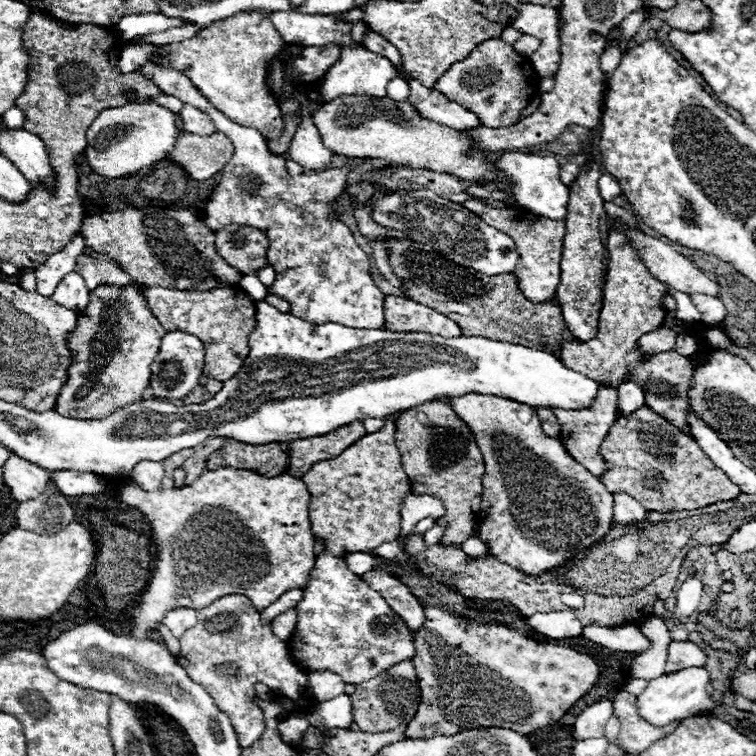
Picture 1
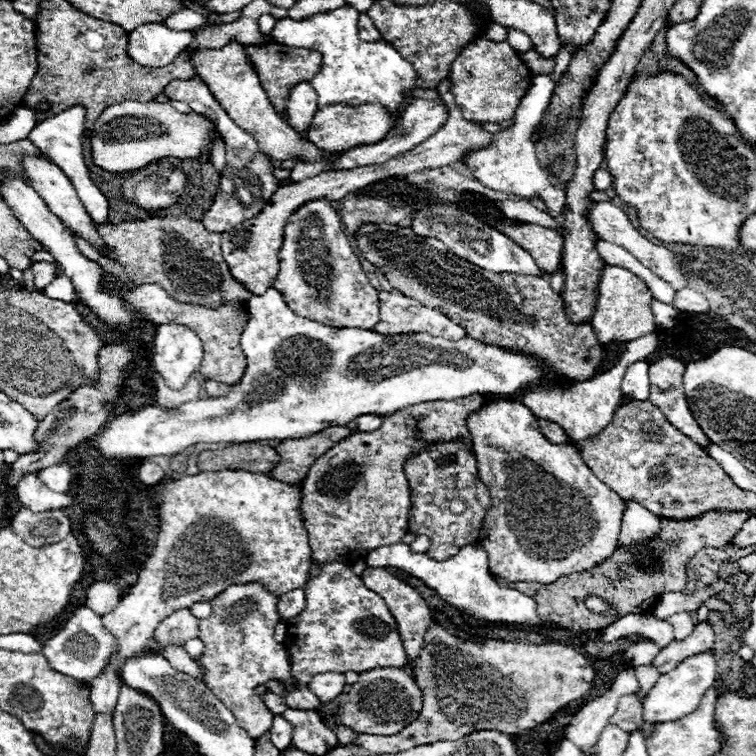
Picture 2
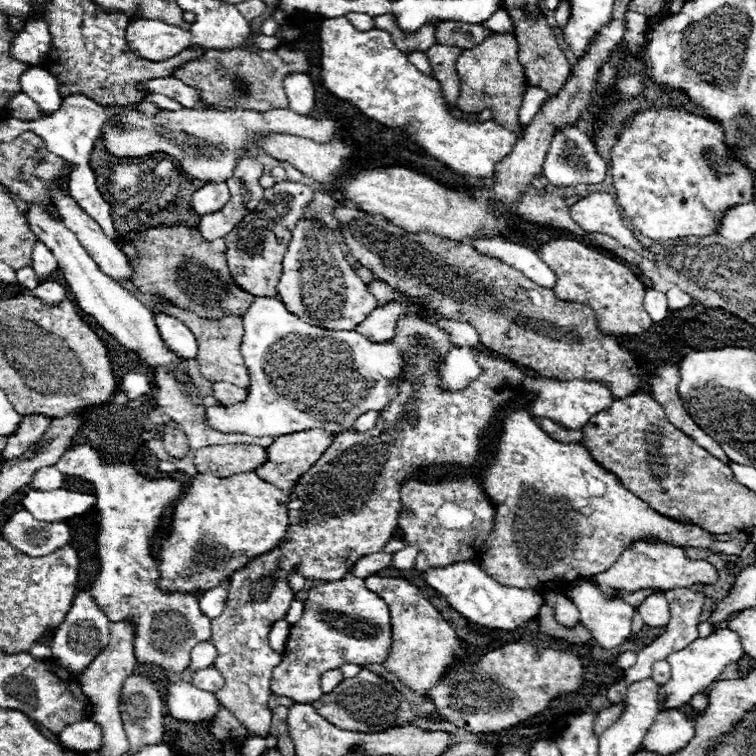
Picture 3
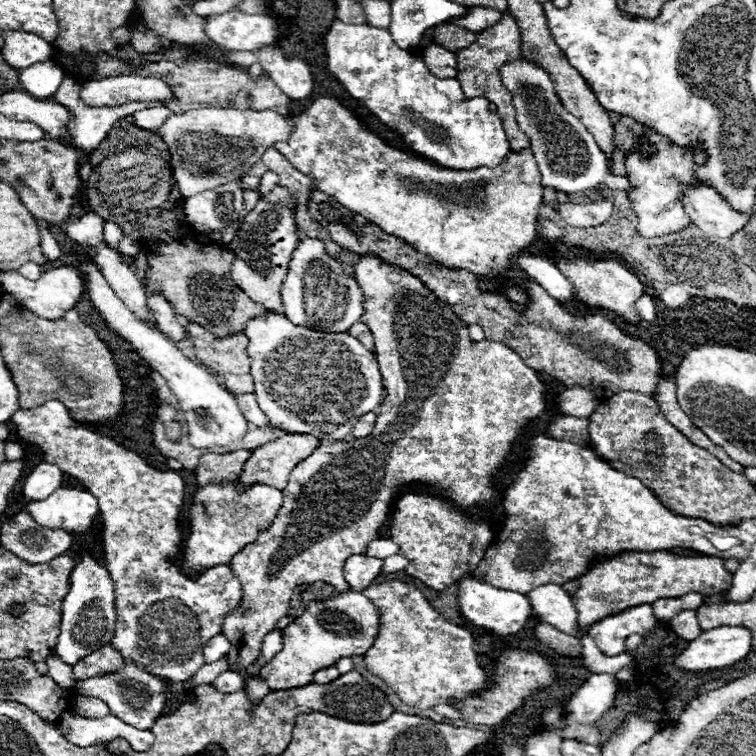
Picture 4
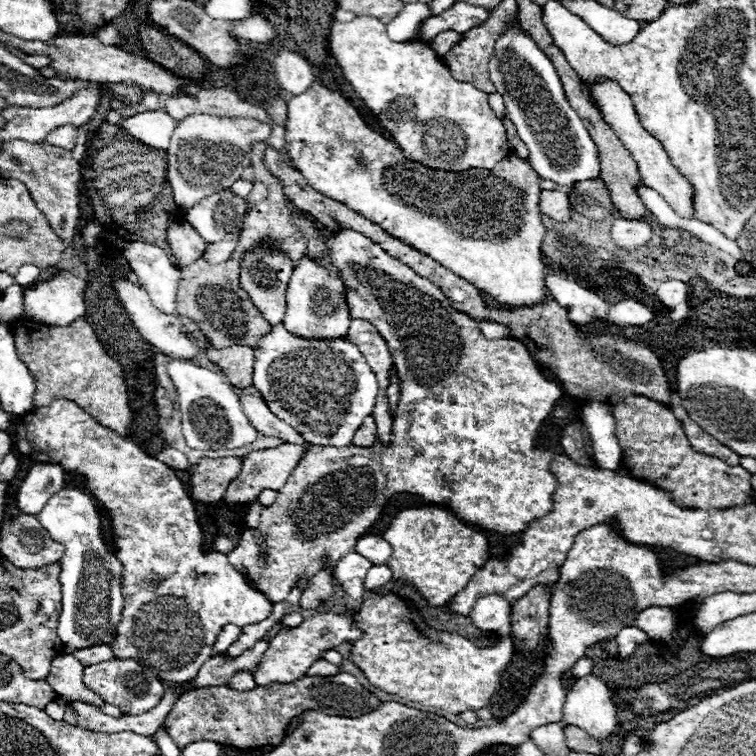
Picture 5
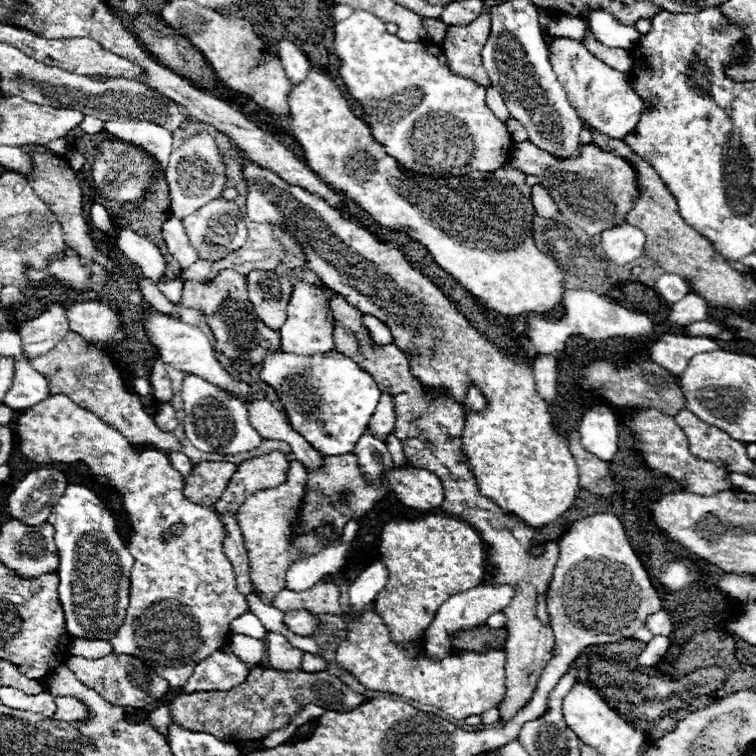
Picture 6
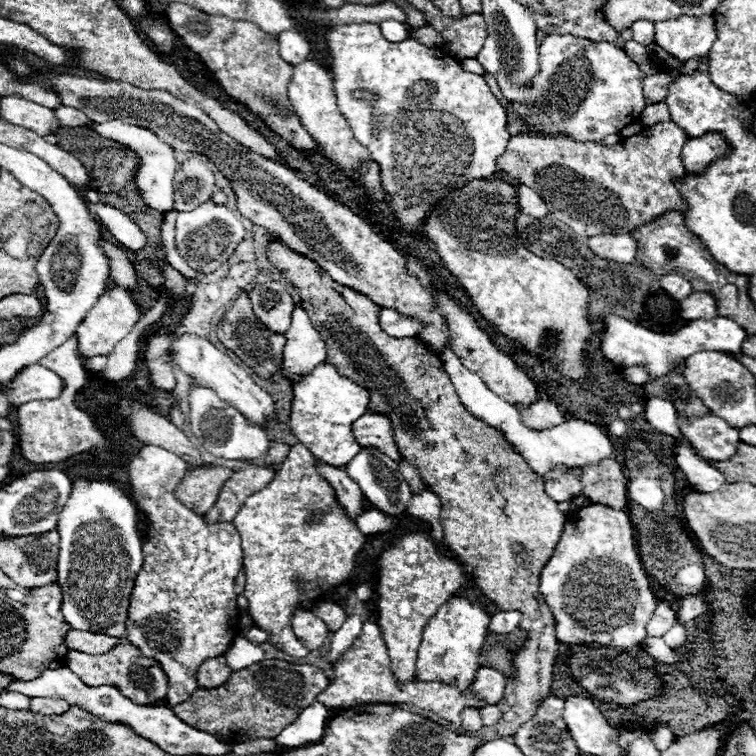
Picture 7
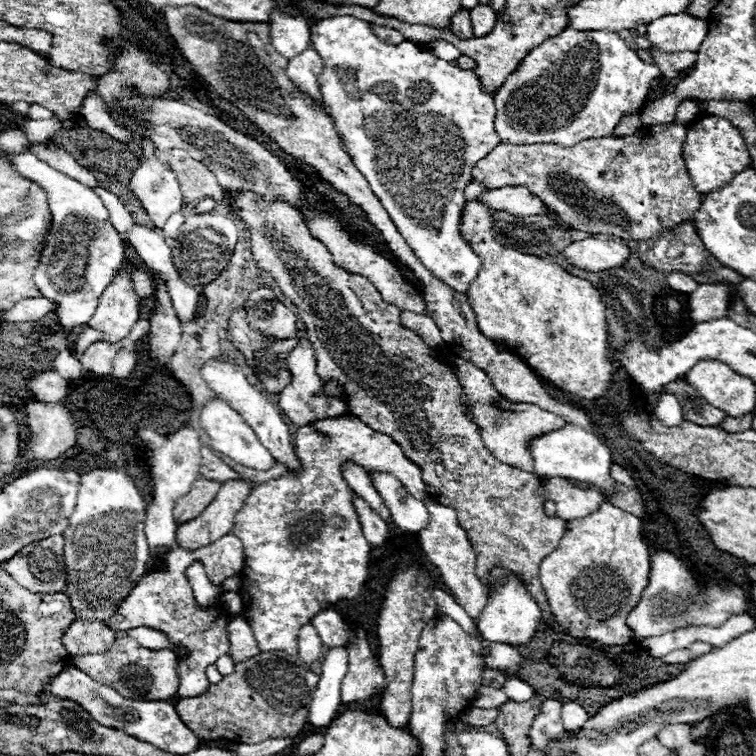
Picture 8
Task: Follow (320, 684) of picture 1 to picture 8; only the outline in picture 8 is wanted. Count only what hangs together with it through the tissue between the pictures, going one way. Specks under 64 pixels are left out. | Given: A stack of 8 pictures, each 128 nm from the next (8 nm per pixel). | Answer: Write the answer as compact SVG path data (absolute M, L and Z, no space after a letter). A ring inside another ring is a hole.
M354 414L318 420L298 428L294 434L294 448L302 462L302 472L288 472L284 478L256 486L236 514L232 528L232 534L242 540L246 552L238 590L242 596L242 612L252 626L254 638L258 640L258 648L262 652L282 650L286 654L296 654L298 630L304 624L310 624L318 612L336 608L338 602L356 600L364 588L368 578L370 546L362 534L362 524L352 504L354 492L342 476L344 462L356 462L366 472L390 472L392 476L398 476L398 482L406 488L406 492L410 492L410 496L416 500L430 500L426 482L422 480L422 470L404 456L402 448L390 436L372 430Z

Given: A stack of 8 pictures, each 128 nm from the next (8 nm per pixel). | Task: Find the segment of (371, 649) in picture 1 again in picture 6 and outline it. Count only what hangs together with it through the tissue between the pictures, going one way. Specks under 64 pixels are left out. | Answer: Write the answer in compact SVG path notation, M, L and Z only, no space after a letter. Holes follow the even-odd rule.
M266 632L268 660L276 670L298 670L302 662L302 650L290 646L290 642L276 632Z

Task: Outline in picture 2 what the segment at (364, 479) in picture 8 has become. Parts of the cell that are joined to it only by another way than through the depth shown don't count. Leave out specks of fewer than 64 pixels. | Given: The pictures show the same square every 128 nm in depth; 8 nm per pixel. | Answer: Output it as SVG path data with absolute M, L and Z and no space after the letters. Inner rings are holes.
M268 288L264 294L260 296L252 296L246 304L248 308L248 322L246 322L246 328L244 328L244 334L242 334L242 348L244 348L244 356L246 356L246 362L248 362L248 368L244 372L244 378L232 386L232 392L228 396L222 396L222 398L206 398L206 400L196 400L196 402L186 402L174 410L162 410L158 406L146 406L142 408L140 412L134 412L134 414L122 414L114 420L108 422L108 426L96 434L92 440L94 440L94 446L102 452L102 456L106 458L148 458L148 456L156 456L156 454L164 454L164 456L170 456L170 454L176 454L196 442L258 442L258 440L286 440L286 438L304 438L304 436L310 436L314 432L320 432L328 426L346 426L348 422L356 420L356 416L360 414L380 414L380 416L390 416L392 412L396 410L402 410L402 408L408 408L408 406L414 406L414 404L420 404L420 402L432 402L432 400L458 400L458 398L464 398L464 396L470 396L474 392L482 392L482 394L514 394L518 396L520 394L520 386L526 386L526 384L532 384L532 382L556 382L556 384L568 384L570 380L560 376L558 372L554 372L552 368L542 368L536 358L532 356L524 356L524 354L518 354L518 352L506 352L498 346L490 346L490 344L484 344L480 340L474 340L474 338L462 338L458 342L452 342L452 340L446 340L446 338L438 338L438 336L430 336L430 334L424 334L424 332L418 332L418 334L402 334L402 336L384 336L384 334L376 334L376 332L370 332L370 330L364 330L364 328L334 328L334 326L324 326L324 324L318 324L318 322L312 322L312 320L306 320L298 314L294 314L286 302L282 300L282 294L274 288Z

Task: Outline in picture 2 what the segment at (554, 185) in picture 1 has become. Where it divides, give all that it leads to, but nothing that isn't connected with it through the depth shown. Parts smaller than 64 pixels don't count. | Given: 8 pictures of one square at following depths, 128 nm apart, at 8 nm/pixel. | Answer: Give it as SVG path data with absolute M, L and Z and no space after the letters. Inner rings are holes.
M534 76L532 84L528 88L528 92L522 98L516 114L514 114L514 124L508 130L496 132L492 134L492 142L486 148L474 150L468 156L462 158L462 164L466 164L466 168L488 188L492 190L508 190L512 194L518 194L522 198L528 196L542 196L548 204L548 212L556 218L560 216L562 208L564 208L564 200L566 194L562 188L556 188L550 184L548 174L538 166L536 156L534 156L534 144L530 142L530 134L534 130L534 126L540 122L546 106L550 104L552 92L554 92L554 80L550 76Z

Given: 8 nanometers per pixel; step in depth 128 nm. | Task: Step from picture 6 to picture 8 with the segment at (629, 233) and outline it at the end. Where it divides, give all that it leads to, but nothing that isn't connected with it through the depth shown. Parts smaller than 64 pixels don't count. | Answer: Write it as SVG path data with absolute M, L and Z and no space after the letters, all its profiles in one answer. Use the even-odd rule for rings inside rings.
M588 236L572 242L564 252L564 260L588 272L602 272L606 268L622 266L630 250L624 242L610 236Z

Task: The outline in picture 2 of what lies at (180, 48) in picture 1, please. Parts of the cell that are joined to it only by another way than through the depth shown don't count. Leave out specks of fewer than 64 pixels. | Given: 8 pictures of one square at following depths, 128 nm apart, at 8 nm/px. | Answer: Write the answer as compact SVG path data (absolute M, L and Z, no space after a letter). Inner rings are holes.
M228 44L222 50L206 50L206 48L196 48L192 62L196 66L196 76L200 76L200 80L210 88L210 92L214 92L214 98L222 104L222 108L226 108L226 114L242 128L246 128L246 132L250 132L254 136L254 140L258 140L258 146L262 148L262 152L266 152L266 156L270 156L272 160L288 160L294 158L296 162L320 162L322 160L322 150L316 148L312 142L300 138L298 132L294 132L286 120L274 112L250 60L246 58L246 54L242 52L244 46L240 44Z

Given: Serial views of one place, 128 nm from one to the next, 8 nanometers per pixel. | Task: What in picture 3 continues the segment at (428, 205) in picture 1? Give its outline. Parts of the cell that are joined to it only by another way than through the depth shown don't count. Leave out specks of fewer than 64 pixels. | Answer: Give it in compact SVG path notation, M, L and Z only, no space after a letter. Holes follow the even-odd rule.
M476 238L476 240L472 240L472 244L480 252L490 254L490 256L498 258L500 262L516 268L518 272L522 272L536 284L542 284L544 288L556 286L556 274L542 262L542 258L538 256L536 250L526 248L522 244L502 240L502 238Z

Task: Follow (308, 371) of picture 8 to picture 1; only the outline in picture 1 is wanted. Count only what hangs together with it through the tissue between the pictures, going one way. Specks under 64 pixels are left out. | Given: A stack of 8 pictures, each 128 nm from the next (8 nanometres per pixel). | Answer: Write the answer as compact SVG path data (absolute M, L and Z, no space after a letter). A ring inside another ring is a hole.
M140 66L138 70L150 76L162 92L172 94L162 94L154 98L154 102L170 108L172 112L180 112L180 100L186 100L208 114L216 124L216 130L228 136L234 144L234 156L222 170L222 178L206 204L204 222L212 230L220 230L228 224L246 224L268 232L272 240L268 260L278 272L276 282L270 286L270 294L286 300L294 316L310 320L312 324L334 320L338 324L350 324L350 328L382 328L384 294L372 282L368 256L360 250L348 226L332 218L334 196L344 190L348 172L366 158L354 158L340 168L326 168L324 172L308 174L304 172L292 178L286 172L286 160L270 154L268 144L262 140L258 130L240 126L216 110L184 74L172 68L154 66Z

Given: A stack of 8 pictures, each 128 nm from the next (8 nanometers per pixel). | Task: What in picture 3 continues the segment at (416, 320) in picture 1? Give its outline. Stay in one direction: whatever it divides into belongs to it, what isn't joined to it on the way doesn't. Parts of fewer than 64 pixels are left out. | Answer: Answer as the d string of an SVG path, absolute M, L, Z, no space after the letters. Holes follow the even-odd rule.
M386 304L382 308L376 308L362 324L358 324L358 328L354 328L356 332L362 332L368 340L390 340L390 336L394 336L394 326L396 326L396 316L400 314L398 304ZM440 318L438 322L444 330L450 332L450 338L458 346L478 346L480 340L476 336L476 330L468 322L450 322L446 318Z

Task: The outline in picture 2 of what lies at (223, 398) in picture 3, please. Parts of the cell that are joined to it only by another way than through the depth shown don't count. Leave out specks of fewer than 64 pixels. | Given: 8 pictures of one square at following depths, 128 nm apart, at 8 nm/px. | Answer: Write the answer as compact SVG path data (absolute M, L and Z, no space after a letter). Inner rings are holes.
M206 380L206 382L204 382L204 388L206 388L208 396L218 398L218 396L226 396L226 394L230 392L230 388L232 388L232 386L222 384L222 382L216 382L216 380Z

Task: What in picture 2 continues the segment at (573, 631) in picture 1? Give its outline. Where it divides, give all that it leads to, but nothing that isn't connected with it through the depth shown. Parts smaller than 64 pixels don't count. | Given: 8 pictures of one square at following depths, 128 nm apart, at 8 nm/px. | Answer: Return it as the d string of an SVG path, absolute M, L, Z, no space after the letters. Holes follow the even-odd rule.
M392 544L392 546L382 546L376 548L374 552L368 552L366 556L366 566L370 568L386 568L386 566L394 566L400 568L408 574L412 574L414 578L422 580L428 588L436 590L438 596L442 600L446 600L448 604L464 610L466 614L484 620L484 622L494 622L494 624L528 624L545 629L558 629L557 624L542 622L536 614L536 602L534 598L500 586L488 572L488 556L486 552L476 546L476 544L468 544L464 546L456 556L448 558L448 560L432 560L426 554L412 554L410 548L406 544Z

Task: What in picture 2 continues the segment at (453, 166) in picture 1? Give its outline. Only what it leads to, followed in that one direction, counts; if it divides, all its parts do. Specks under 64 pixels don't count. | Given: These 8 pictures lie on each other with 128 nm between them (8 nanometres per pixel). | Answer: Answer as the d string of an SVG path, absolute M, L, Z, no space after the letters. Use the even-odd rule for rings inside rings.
M332 104L314 114L310 128L306 128L306 138L326 152L344 152L358 144L378 142L394 124L396 120L392 120L386 110L376 104L362 104L356 108L346 104Z

